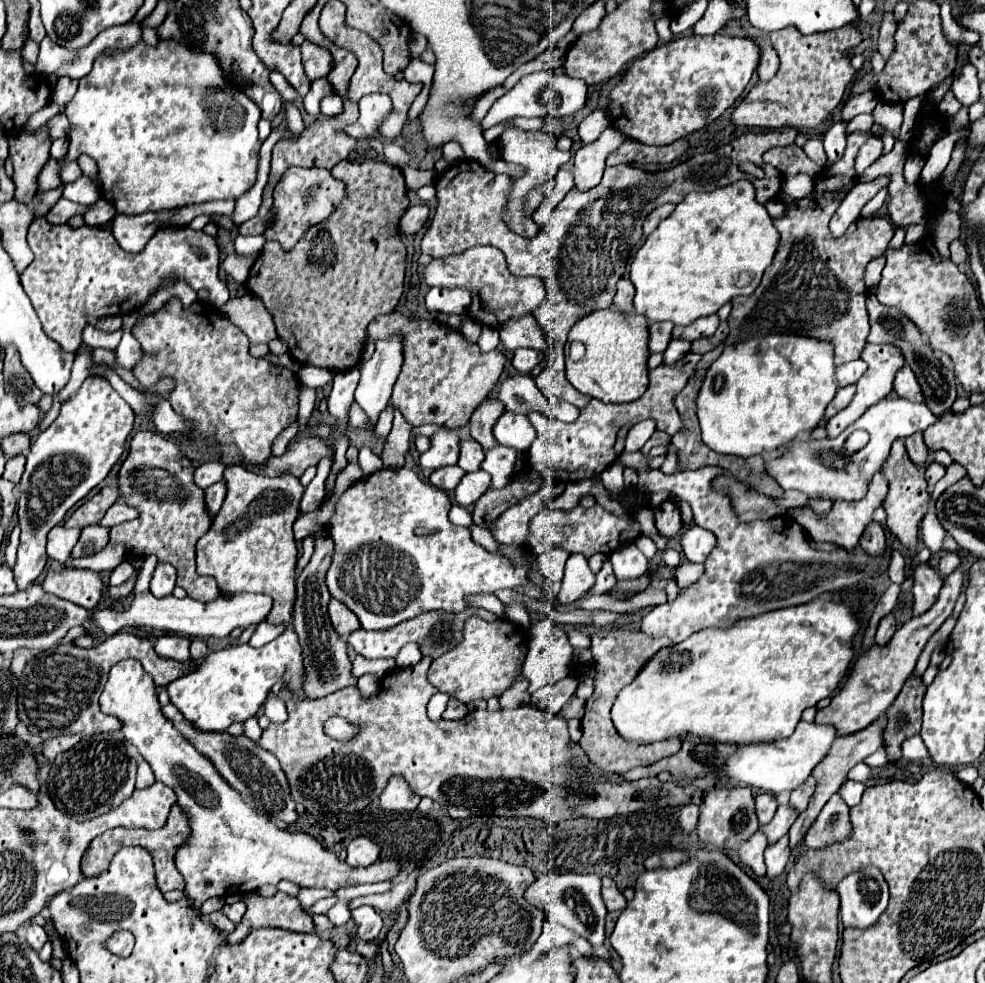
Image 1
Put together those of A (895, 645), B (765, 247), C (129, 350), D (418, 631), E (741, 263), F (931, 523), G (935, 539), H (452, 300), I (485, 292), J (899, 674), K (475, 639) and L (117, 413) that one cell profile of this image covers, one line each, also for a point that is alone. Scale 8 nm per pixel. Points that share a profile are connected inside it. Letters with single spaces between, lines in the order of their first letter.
A J
B E
C
D
F G
H
I
K
L

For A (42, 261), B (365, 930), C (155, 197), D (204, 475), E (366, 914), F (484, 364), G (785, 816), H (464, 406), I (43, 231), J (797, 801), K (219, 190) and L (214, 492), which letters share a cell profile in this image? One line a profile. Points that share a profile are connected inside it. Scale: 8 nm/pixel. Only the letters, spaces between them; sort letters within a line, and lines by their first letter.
A I
B E
C K
D
F H
G
J
L

